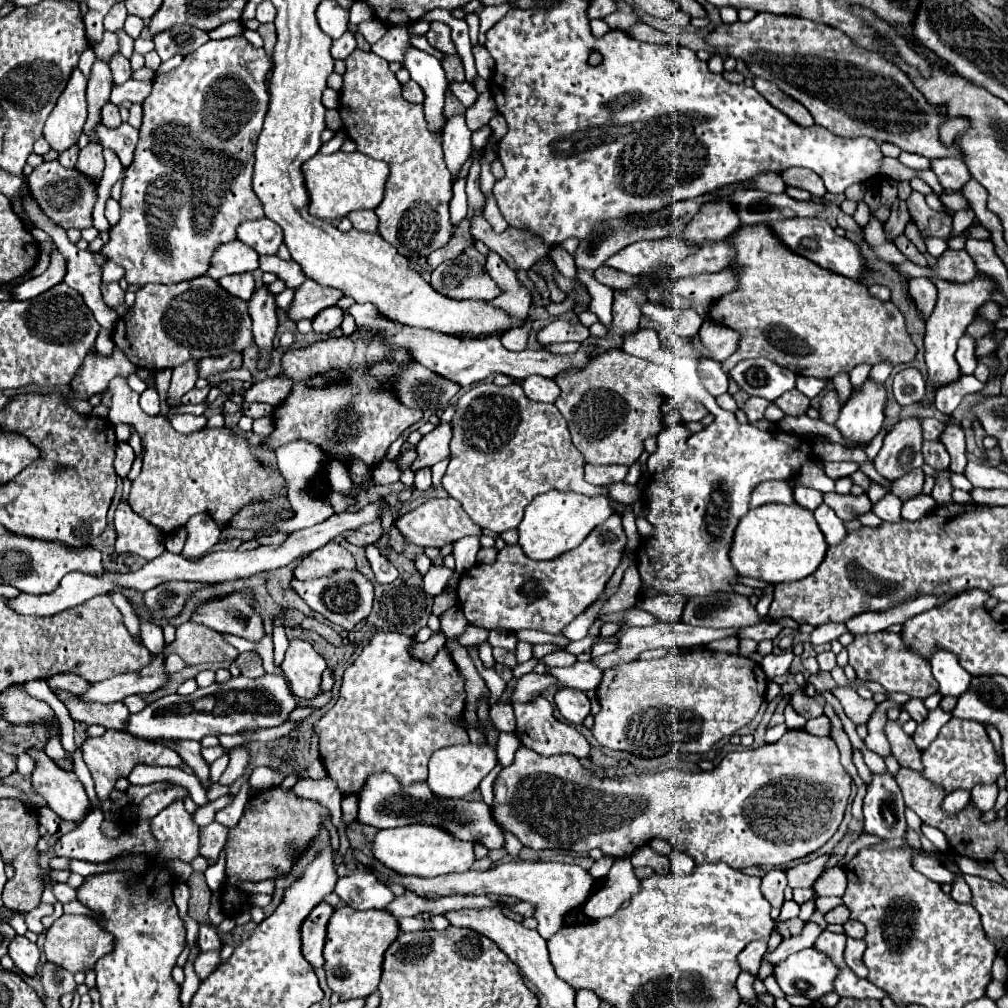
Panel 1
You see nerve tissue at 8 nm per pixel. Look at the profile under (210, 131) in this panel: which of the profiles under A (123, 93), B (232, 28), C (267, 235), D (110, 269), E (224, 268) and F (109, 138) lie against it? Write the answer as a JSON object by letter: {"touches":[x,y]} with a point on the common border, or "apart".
{"A":{"touches":[149,94]},"B":{"touches":[225,38]},"C":{"touches":[242,222]},"D":{"touches":[118,266]},"E":{"touches":[214,251]},"F":{"touches":[134,149]}}

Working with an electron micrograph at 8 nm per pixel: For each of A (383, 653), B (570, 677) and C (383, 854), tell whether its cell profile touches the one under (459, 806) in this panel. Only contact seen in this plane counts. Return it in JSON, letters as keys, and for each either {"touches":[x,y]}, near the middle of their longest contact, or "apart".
{"A":{"touches":[393,777]},"B":"apart","C":{"touches":[431,824]}}

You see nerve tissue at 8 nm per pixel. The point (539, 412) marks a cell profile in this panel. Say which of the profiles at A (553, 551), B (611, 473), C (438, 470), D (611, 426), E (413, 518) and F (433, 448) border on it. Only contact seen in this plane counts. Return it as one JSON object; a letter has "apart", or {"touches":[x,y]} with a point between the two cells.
{"A":{"touches":[560,490]},"B":{"touches":[587,480]},"C":{"touches":[445,470]},"D":{"touches":[570,433]},"E":{"touches":[465,511]},"F":{"touches":[451,438]}}

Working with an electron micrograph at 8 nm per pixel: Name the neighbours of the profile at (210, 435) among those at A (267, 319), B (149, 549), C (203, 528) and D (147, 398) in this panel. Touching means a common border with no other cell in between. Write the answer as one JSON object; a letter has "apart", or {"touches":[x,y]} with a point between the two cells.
{"A":"apart","B":{"touches":[145,518]},"C":{"touches":[207,513]},"D":{"touches":[143,410]}}

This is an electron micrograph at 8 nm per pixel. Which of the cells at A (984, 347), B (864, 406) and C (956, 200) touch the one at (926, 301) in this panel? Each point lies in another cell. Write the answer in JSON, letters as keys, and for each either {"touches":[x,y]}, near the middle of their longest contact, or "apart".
{"A":"apart","B":"apart","C":"apart"}

